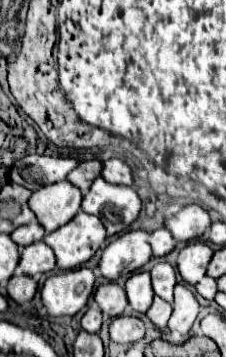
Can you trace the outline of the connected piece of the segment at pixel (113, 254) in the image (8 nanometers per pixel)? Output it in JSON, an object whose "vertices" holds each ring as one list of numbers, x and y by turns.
{"vertices":[[127,231,115,237,103,251,99,271,107,279,133,273,151,259,151,245,147,231]]}

